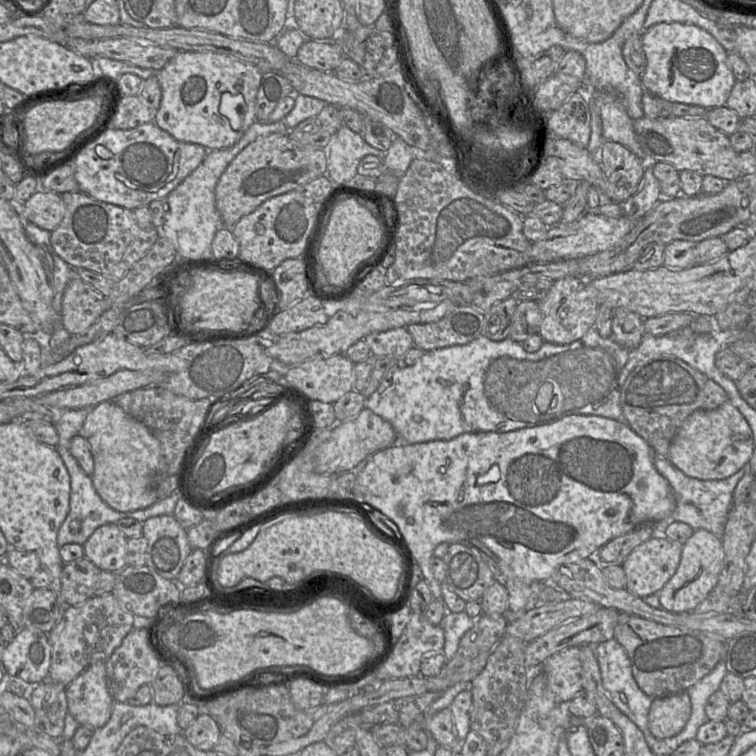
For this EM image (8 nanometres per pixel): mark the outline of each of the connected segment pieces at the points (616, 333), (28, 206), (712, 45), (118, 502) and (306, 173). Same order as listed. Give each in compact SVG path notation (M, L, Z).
M626 308L615 309L610 339L631 350L640 344L643 334L643 319L638 314Z
M39 188L24 203L27 220L48 231L54 231L61 223L66 206L61 194Z
M658 23L642 36L641 42L646 68L640 81L647 92L668 102L698 105L705 109L725 106L736 80L728 66L728 52L711 34L695 25Z
M105 401L90 409L79 435L90 445L94 459L92 482L107 505L119 512L130 512L158 501L155 476L160 464L161 444L147 426L112 401Z
M272 133L249 143L228 165L216 188L216 207L222 225L232 228L267 199L296 190L327 172L326 149L295 145L288 133Z

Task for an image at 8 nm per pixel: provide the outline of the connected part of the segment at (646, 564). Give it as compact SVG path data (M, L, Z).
M660 533L635 548L621 564L626 578L626 589L638 597L659 593L678 569L683 544L673 542Z

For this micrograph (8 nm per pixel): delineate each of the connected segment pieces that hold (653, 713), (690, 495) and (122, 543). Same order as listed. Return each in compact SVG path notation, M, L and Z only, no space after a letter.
M687 691L653 699L648 724L650 732L658 739L679 734L691 715L691 701Z
M655 454L654 466L671 486L675 496L676 507L670 520L688 524L695 530L705 529L716 536L722 537L728 513L733 505L733 491L743 475L749 472L748 463L739 471L722 480L700 480L685 475L668 459Z
M116 523L102 525L83 544L84 557L100 571L118 573L127 566L127 541Z

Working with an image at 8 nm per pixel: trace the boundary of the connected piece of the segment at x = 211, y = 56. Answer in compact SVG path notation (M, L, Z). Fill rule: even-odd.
M178 51L156 77L162 98L154 123L175 140L200 144L209 150L225 149L236 144L256 121L256 97L262 79L261 70L252 64L214 52Z

